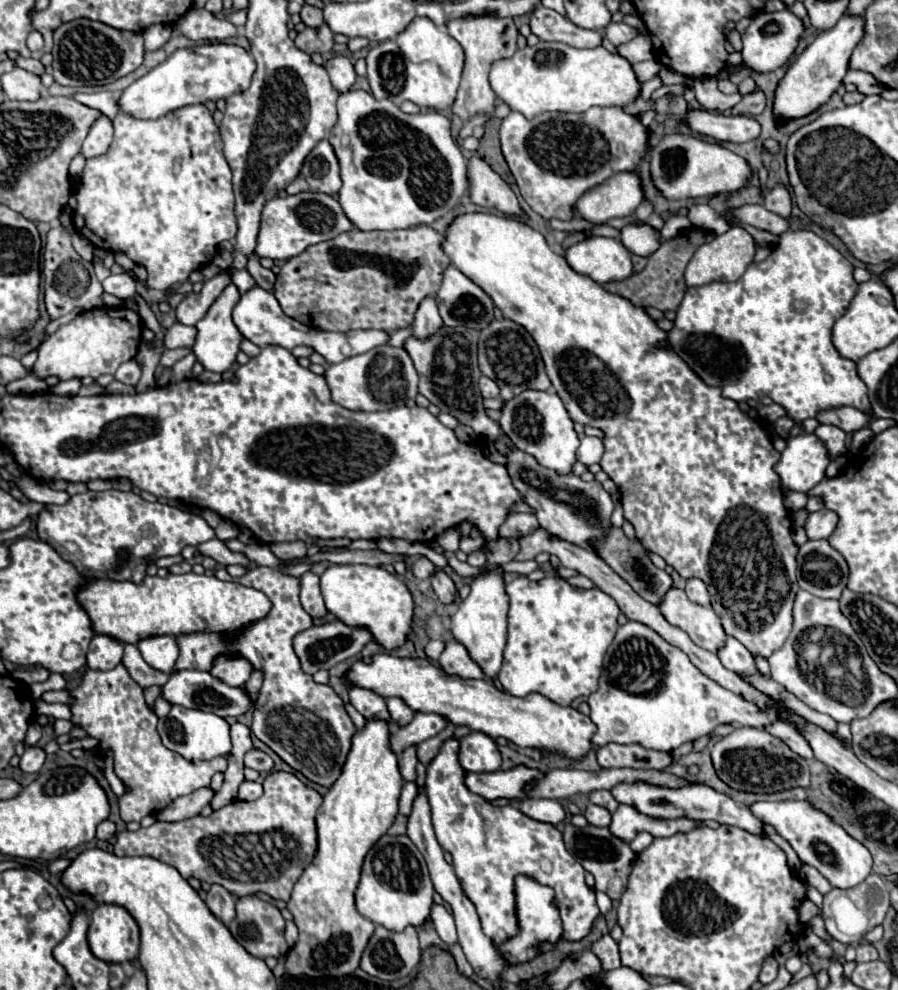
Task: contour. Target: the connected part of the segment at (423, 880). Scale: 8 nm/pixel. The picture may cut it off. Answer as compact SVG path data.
M384 834L366 854L360 882L356 888L356 910L374 924L388 930L402 932L406 926L420 926L430 918L430 904L434 904L434 886L416 844L408 836Z

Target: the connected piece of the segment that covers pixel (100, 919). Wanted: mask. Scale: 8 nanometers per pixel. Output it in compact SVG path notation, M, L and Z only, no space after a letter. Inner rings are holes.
M100 904L92 912L88 928L90 950L104 962L128 962L138 954L138 924L126 908L118 904Z

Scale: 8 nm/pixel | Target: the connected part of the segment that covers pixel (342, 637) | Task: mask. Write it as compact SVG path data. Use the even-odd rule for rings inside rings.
M332 620L332 622L324 622L320 626L312 626L306 632L300 632L294 638L294 648L298 652L298 658L302 660L302 670L308 674L314 674L316 670L328 670L334 664L356 656L368 642L372 642L372 634L366 628L358 628L358 626L346 626L342 620Z

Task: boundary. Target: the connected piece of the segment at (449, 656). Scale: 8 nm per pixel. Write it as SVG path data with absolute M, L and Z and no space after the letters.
M456 640L446 644L446 650L442 652L438 662L446 674L454 674L460 678L486 678L482 668L470 658L468 650Z

